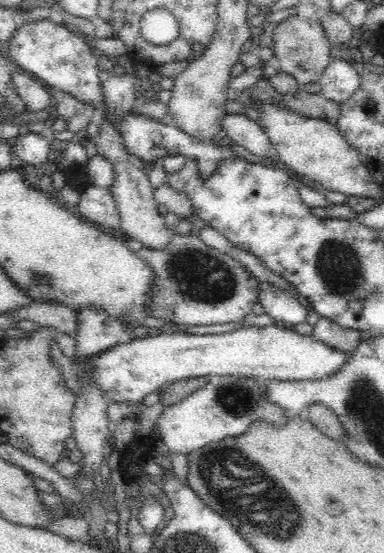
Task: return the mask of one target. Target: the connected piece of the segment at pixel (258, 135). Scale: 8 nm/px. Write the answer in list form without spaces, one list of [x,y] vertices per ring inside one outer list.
[[[226,113],[222,116],[218,127],[228,136],[229,144],[232,146],[240,145],[248,152],[262,156],[262,158],[272,158],[272,160],[278,158],[264,129],[246,115]]]

